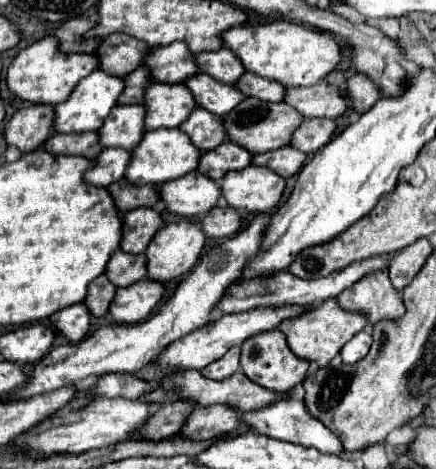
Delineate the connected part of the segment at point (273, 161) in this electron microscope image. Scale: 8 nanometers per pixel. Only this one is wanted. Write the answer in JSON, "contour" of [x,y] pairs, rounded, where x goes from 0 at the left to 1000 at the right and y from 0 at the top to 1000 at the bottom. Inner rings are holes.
{"contour":[[[642,313],[615,326],[596,326],[578,335],[578,352],[606,352],[615,360],[624,360],[628,369],[638,369],[642,377],[670,377],[674,369],[688,365],[688,356],[697,352],[702,330],[688,326],[683,318],[670,313]]]}

